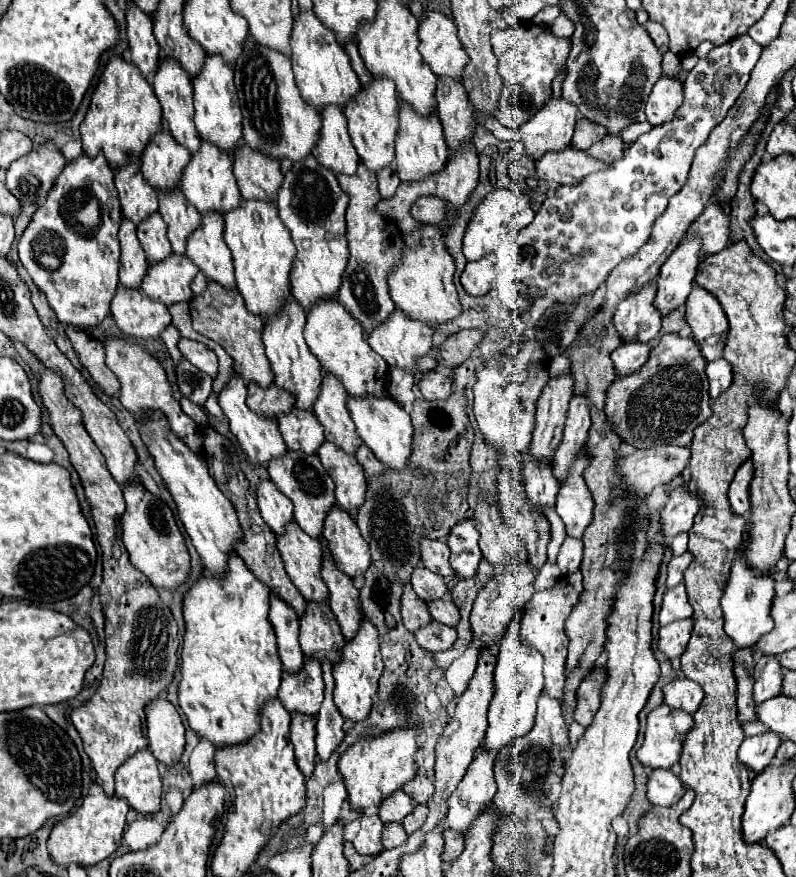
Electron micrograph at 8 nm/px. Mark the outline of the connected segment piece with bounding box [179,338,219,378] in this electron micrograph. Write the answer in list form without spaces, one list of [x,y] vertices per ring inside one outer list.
[[[183,338],[183,340],[179,340],[179,350],[201,372],[207,372],[211,378],[217,376],[219,360],[217,360],[217,356],[215,356],[215,352],[211,348],[207,348],[201,342],[193,342],[193,340]]]

